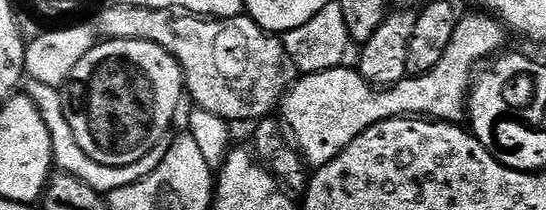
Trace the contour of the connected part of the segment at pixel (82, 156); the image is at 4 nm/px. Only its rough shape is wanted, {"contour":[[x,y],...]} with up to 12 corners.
{"contour":[[24,87],[52,137],[59,172],[109,193],[132,185],[160,160],[100,165],[84,153],[64,116],[61,90]]}

